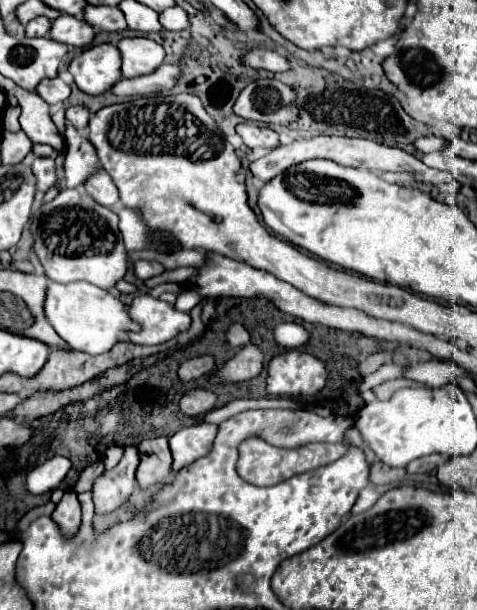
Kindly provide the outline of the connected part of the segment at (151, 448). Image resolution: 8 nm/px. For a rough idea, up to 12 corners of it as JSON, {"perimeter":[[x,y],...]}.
{"perimeter":[[166,437],[138,445],[136,481],[142,489],[164,483],[172,471]]}

